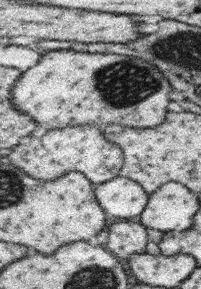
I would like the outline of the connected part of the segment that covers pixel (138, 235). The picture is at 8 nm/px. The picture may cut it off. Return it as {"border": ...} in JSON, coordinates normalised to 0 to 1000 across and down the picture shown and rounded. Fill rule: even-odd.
{"border":[[[587,761],[527,858],[597,896],[642,896],[657,882],[716,879],[746,837],[736,796],[692,761]]]}

